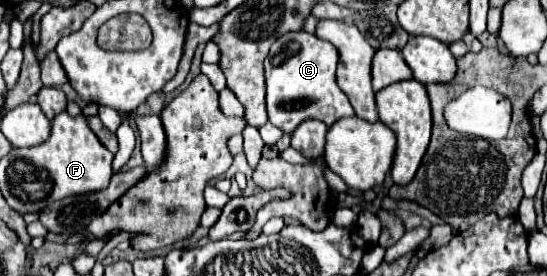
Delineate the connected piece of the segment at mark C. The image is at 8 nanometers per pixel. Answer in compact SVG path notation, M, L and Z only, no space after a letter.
M300 30L278 38L264 60L268 120L284 134L292 134L308 118L316 118L326 126L332 126L344 116L354 116L352 104L336 84L336 64L338 50L316 34Z

